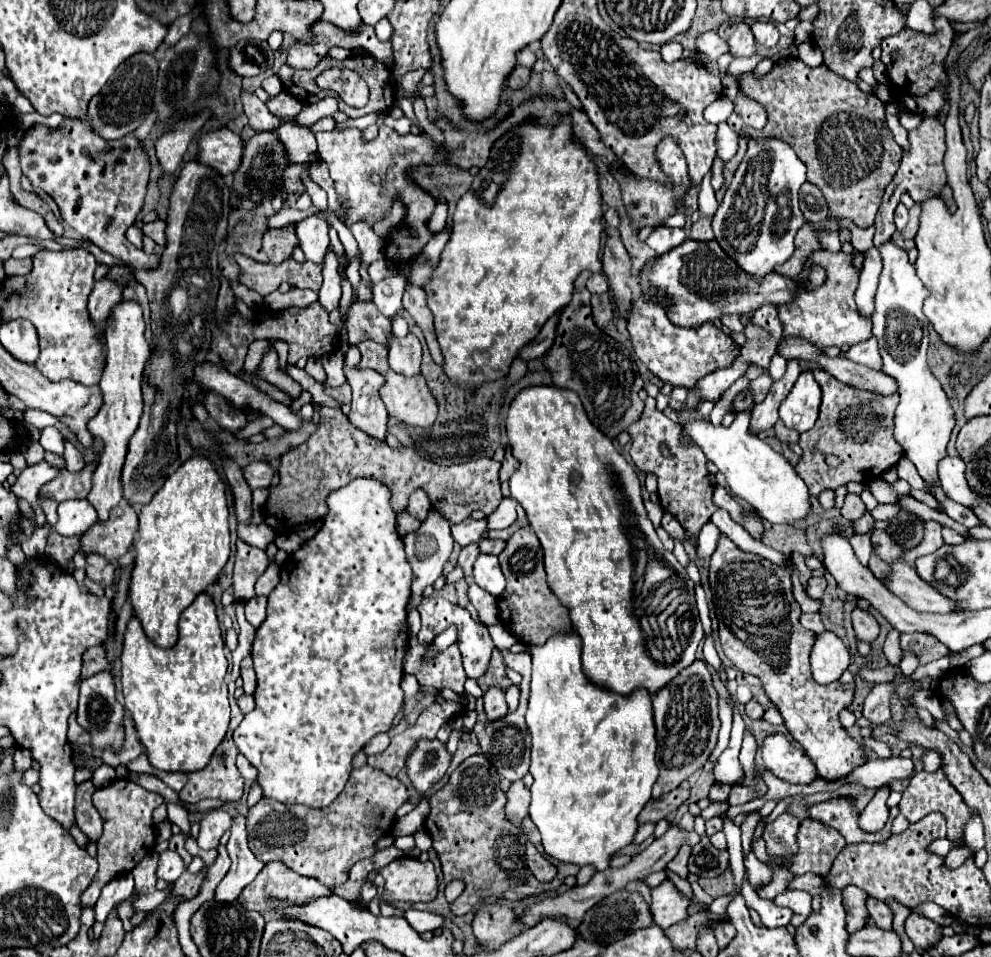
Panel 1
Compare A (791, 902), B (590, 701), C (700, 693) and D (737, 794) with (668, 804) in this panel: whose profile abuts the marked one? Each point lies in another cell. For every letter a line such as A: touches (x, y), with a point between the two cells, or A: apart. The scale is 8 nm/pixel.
A: apart
B: touches (641, 810)
C: touches (665, 793)
D: apart

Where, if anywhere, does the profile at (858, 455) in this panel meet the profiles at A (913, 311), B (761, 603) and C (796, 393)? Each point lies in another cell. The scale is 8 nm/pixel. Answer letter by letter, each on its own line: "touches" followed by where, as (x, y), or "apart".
A: touches (892, 426)
B: apart
C: touches (820, 403)

